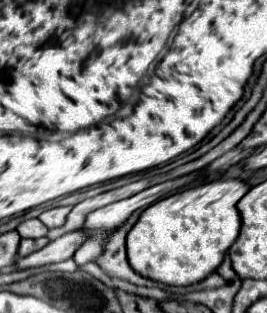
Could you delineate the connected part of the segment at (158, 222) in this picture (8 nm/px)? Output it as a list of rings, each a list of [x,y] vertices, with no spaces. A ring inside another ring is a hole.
[[[216,180],[186,188],[148,206],[126,236],[126,254],[132,270],[144,278],[168,286],[192,286],[196,282],[202,282],[206,276],[218,270],[226,256],[226,250],[236,240],[240,232],[240,214],[236,210],[236,204],[248,190],[250,188],[240,180]]]

